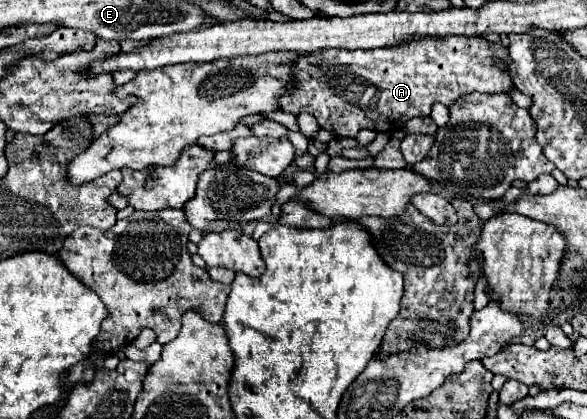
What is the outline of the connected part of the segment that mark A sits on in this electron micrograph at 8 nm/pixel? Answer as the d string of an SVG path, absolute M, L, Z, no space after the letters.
M448 37L448 39L420 39L420 41L414 41L412 45L398 45L398 47L382 47L382 49L354 49L354 51L348 51L348 49L324 49L324 51L314 51L310 53L308 57L296 61L296 67L292 69L294 77L298 79L298 91L292 95L292 97L284 97L284 101L280 101L282 109L288 111L288 113L294 113L294 115L300 115L300 113L312 113L316 119L318 119L318 125L330 133L334 133L336 137L356 137L356 133L360 129L372 129L372 131L380 131L380 133L390 133L390 131L396 131L396 129L402 129L406 125L406 121L410 121L412 117L430 117L430 109L434 103L442 103L446 107L454 105L456 99L464 97L464 95L470 95L474 91L480 91L480 93L512 93L514 91L514 83L512 83L512 77L510 77L510 55L508 55L508 49L502 45L502 43L488 43L484 37Z

